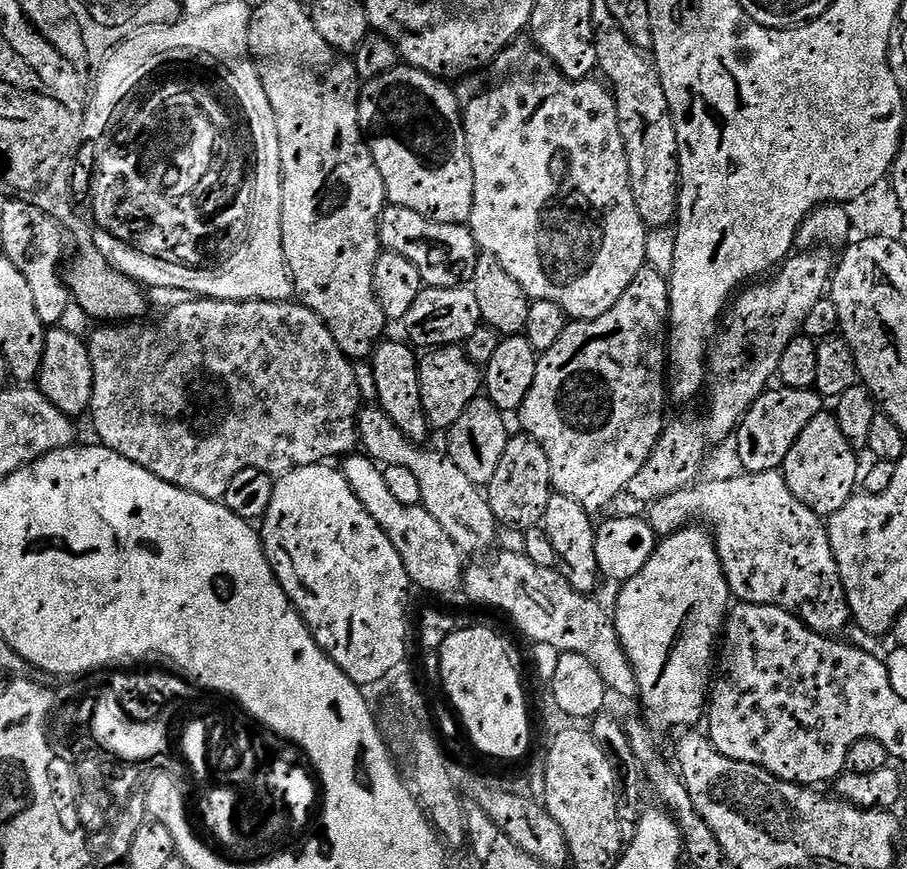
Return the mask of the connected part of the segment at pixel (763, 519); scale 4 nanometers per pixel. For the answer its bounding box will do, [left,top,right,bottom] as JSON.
[666,471,850,638]

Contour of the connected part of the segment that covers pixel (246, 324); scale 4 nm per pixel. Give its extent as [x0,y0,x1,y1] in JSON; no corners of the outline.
[87,298,362,501]

